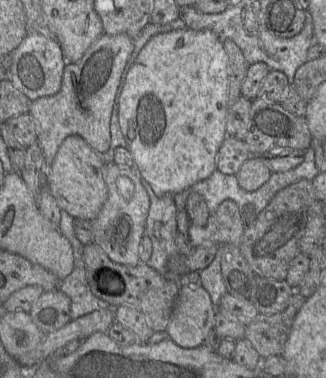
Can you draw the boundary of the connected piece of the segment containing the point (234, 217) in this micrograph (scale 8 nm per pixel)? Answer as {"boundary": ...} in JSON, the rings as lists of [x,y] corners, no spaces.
{"boundary":[[[225,200],[219,205],[214,214],[210,214],[205,226],[190,224],[187,237],[194,248],[214,244],[231,244],[239,246],[246,226],[247,225],[237,203],[233,200]]]}

